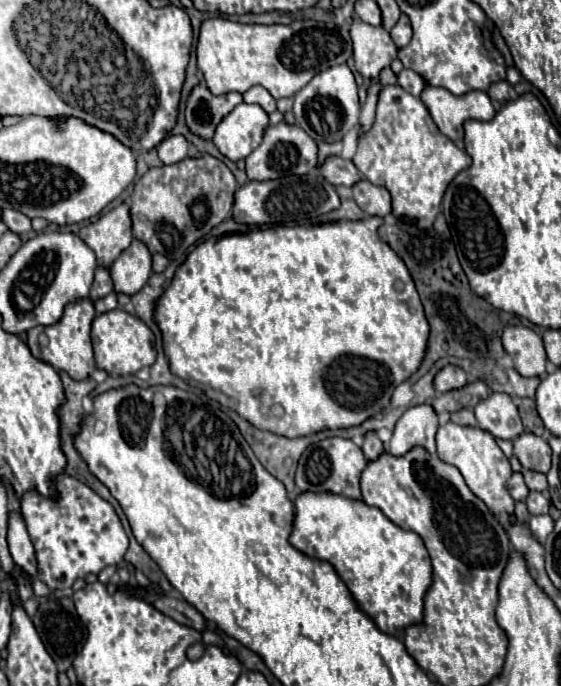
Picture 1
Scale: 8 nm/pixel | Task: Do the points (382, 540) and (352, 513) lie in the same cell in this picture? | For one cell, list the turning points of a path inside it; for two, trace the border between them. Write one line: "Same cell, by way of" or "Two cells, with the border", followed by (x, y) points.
Same cell, by way of (373, 539)

